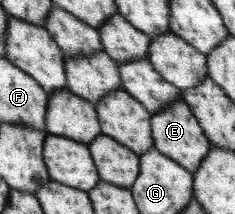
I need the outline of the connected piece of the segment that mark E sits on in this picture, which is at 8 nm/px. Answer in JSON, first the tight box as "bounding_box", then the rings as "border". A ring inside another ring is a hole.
{"bounding_box":[150,100,211,174],"border":[[[182,100],[174,101],[167,107],[162,107],[155,115],[150,117],[151,137],[153,148],[161,155],[171,158],[179,167],[193,174],[211,148],[209,140],[203,135],[195,116],[189,106]]]}

